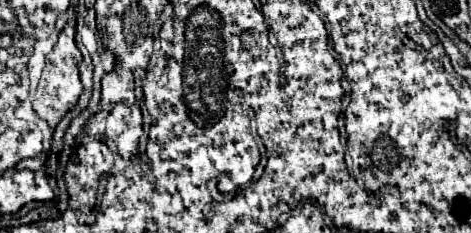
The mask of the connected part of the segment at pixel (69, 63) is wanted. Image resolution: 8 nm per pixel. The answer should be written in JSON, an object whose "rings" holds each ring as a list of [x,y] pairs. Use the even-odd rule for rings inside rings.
{"rings":[[[66,24],[62,32],[59,34],[59,42],[55,46],[55,50],[51,52],[51,56],[47,56],[47,66],[43,69],[41,78],[37,86],[37,92],[33,96],[33,110],[37,112],[39,118],[43,118],[51,128],[57,126],[57,122],[75,106],[77,98],[83,92],[83,86],[79,82],[79,70],[77,64],[81,62],[81,52],[75,44],[76,27],[74,24]],[[46,68],[51,70],[51,78],[47,78],[46,86]]]}

